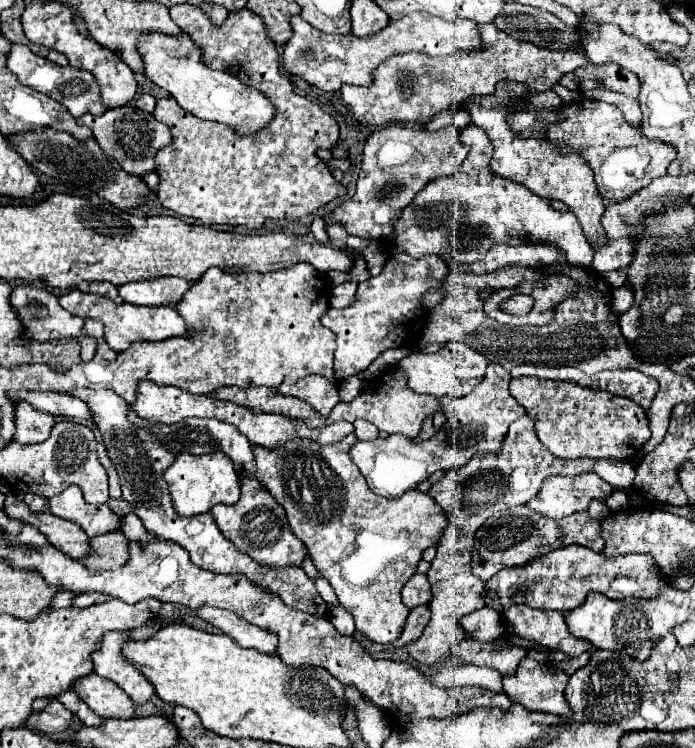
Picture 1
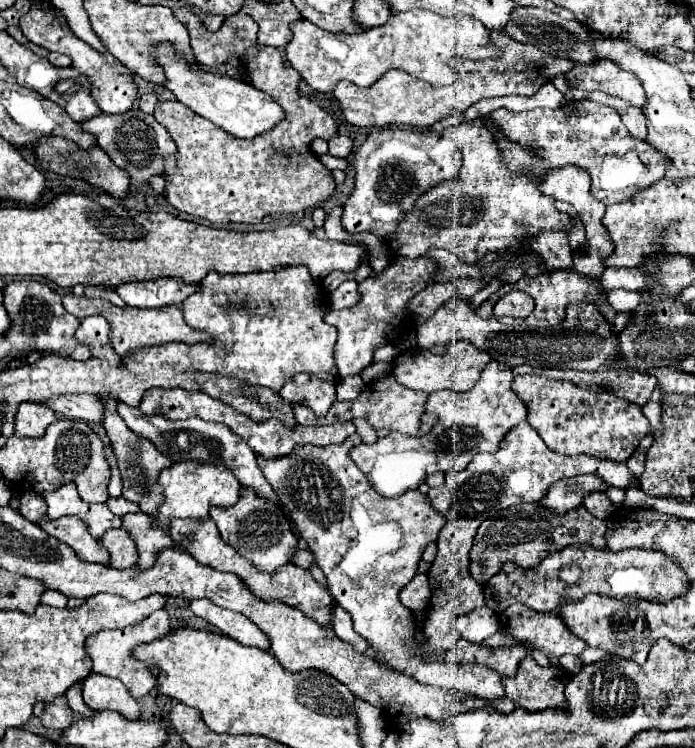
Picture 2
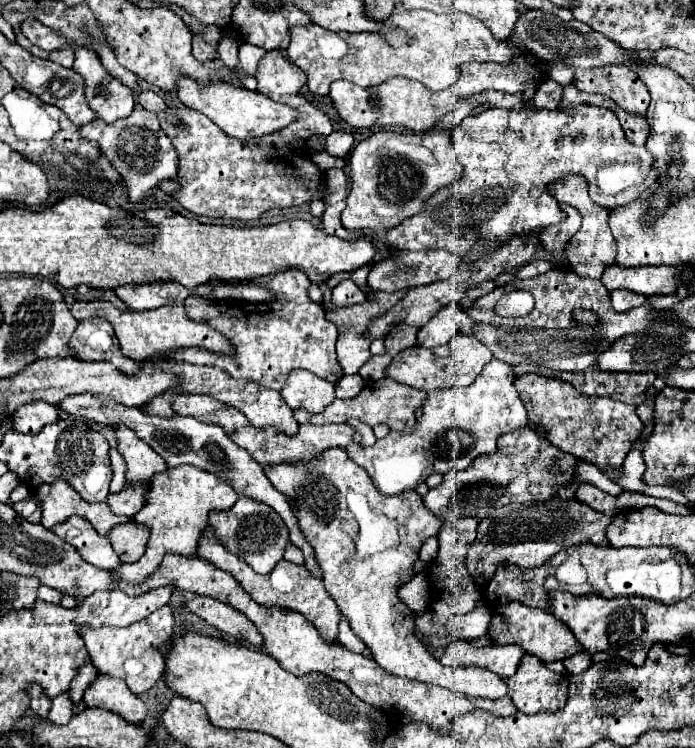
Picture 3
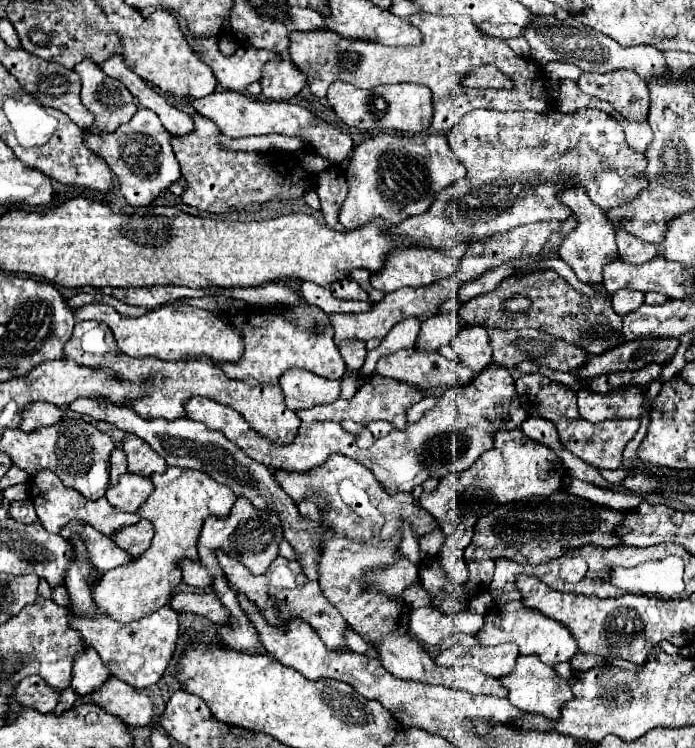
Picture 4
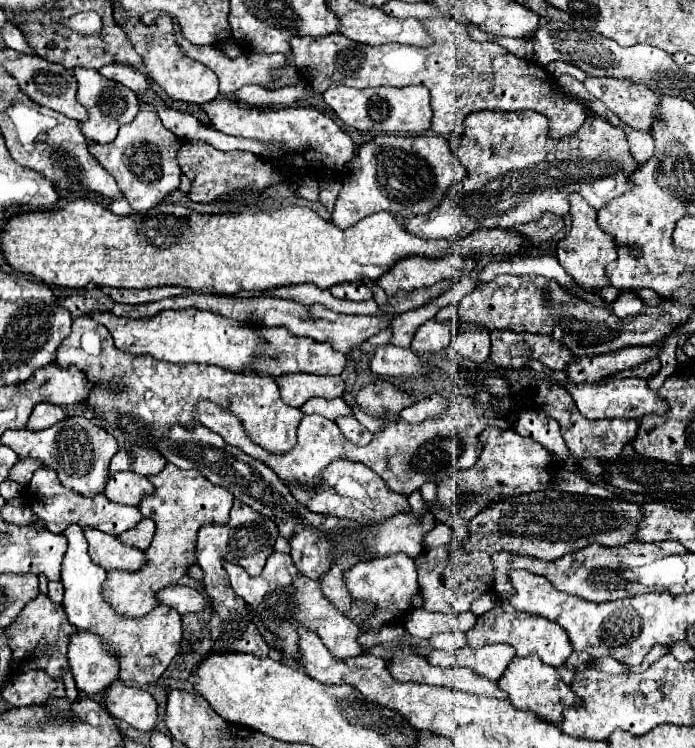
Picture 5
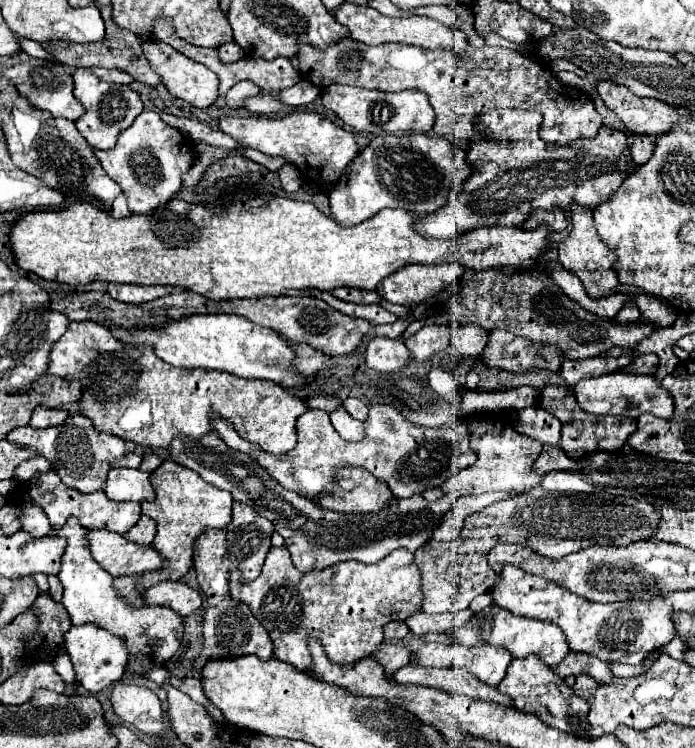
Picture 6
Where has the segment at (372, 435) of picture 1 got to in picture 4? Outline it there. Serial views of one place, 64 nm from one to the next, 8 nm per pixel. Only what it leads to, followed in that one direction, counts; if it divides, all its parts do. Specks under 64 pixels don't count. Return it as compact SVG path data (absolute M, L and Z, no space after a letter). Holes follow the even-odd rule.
M346 420L346 422L342 422L342 426L344 426L350 434L356 436L356 442L358 442L360 448L370 448L370 446L374 444L374 436L372 436L372 432L370 432L364 424L358 424L358 422L352 422L352 420Z

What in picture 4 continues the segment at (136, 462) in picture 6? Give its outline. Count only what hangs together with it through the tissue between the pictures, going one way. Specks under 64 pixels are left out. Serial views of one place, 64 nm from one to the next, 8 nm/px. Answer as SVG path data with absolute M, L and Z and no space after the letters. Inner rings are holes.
M116 446L112 450L112 456L110 456L110 464L112 464L112 472L110 472L110 484L116 484L116 480L120 480L122 474L126 474L126 458L124 458L124 452L120 450L120 446Z

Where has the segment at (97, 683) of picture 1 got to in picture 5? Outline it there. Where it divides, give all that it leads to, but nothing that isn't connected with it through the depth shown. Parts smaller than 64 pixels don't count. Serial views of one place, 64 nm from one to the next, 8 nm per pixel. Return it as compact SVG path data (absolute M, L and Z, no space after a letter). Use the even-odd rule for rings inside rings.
M116 680L108 686L104 702L112 716L128 722L136 730L154 730L158 724L158 706L152 694L142 688L134 688Z

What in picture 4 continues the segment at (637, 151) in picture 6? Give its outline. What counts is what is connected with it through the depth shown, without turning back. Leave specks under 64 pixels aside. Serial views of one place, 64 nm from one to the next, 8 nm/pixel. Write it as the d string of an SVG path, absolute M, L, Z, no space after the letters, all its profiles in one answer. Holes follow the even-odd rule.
M618 116L618 120L626 132L628 144L638 152L646 152L648 144L652 142L652 130L648 128L648 124L646 122L630 122L630 120L624 120L624 116Z

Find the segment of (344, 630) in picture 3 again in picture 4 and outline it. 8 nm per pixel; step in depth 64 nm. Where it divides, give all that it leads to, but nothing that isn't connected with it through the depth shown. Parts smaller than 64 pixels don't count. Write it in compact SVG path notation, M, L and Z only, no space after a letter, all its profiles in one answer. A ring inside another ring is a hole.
M350 628L344 632L344 638L346 638L346 646L348 646L350 650L354 650L354 652L366 652L368 648L372 648L370 642L362 638L360 634L352 632Z

